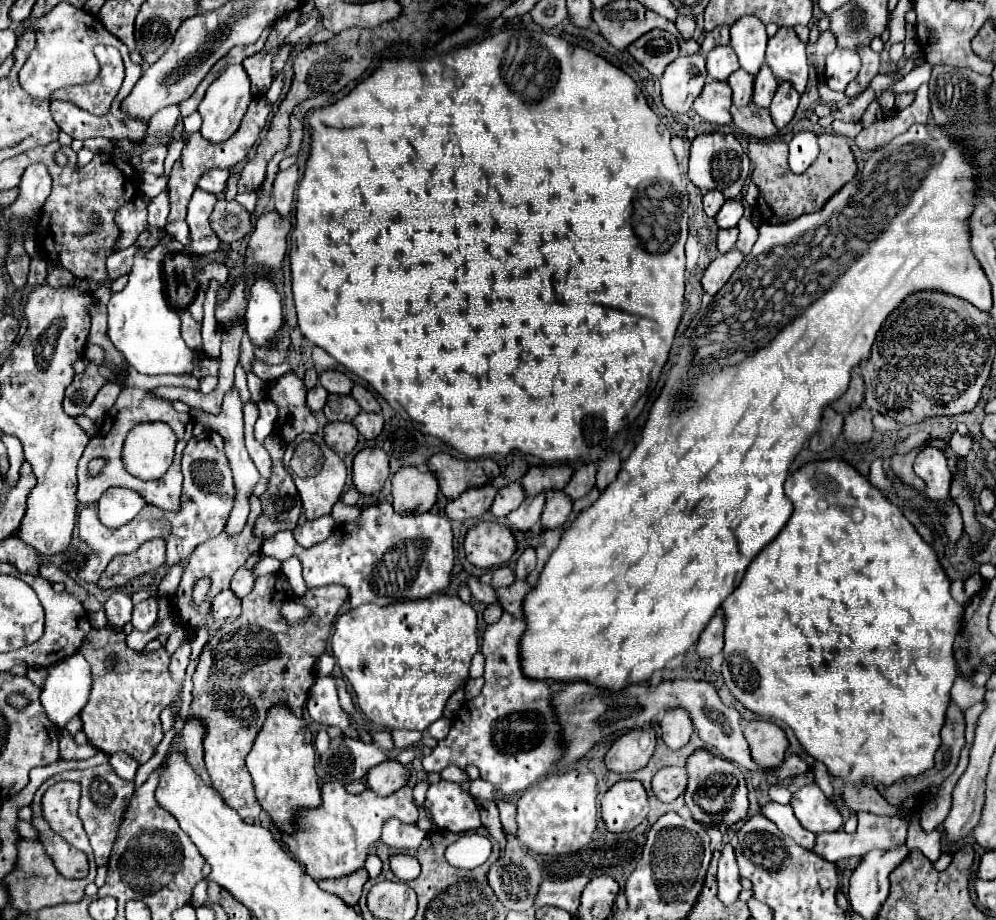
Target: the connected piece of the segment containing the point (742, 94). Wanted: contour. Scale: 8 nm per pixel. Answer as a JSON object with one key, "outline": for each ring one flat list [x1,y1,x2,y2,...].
{"outline":[[737,69,737,73,733,73,729,77,729,85,733,89,733,105,737,107,743,107,751,101,751,95,753,95,753,75,745,73,743,69]]}

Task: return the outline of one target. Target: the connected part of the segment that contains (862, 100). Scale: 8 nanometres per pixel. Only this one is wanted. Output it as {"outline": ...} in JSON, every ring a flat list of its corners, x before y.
{"outline":[[869,86,861,95,857,95,857,97,853,97,849,103,855,103,855,121,861,121,861,117,863,117,863,113,865,113,865,109,867,109,867,105,873,101,873,97,875,97,874,90]]}

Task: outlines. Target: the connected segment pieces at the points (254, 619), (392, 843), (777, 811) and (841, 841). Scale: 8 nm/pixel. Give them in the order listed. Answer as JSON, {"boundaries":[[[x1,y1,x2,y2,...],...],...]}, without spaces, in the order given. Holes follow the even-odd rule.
{"boundaries":[[[279,573,261,575,257,577,257,583,253,591,243,597,243,615,231,623,225,623,219,631,213,633,209,643,205,645,199,665,193,675,193,703,191,711,197,713,207,725,209,733,205,735,205,765,209,771,209,777,213,781,213,789,219,791,221,799,235,809,243,819,251,817,257,819,261,815,261,807,257,805,255,793,253,793,253,781,249,777,249,771,245,767,245,757,251,751,257,733,261,731,265,717,273,705,285,703,295,717,301,717,303,705,309,697,309,689,317,679,317,659,325,653,327,639,331,633,331,625,335,615,339,613,341,605,345,603,345,589,341,585,327,585,327,587,315,587,309,589,303,597,297,597,287,581,287,577],[287,601,295,601,299,605,305,605,311,613,301,623,287,623,281,615,281,605]],[[389,819,383,827,381,841,393,849,417,849,421,841,425,839,425,833,417,829,417,825,405,825,401,821]],[[767,803,763,807,763,815,767,819,771,819,781,833,789,835,797,845,801,845,803,849,813,849,815,845,815,833,809,833,795,817,793,807,791,805,781,805,781,803]],[[857,813,859,817,859,825,854,833,846,833,843,830,836,832,823,832,817,835,817,845,815,845,815,853,825,857,827,861,839,861,839,859,847,859,847,857,863,857,865,853,869,853,871,849,895,849,905,845,907,839,907,821,901,817,879,817,873,813]]]}

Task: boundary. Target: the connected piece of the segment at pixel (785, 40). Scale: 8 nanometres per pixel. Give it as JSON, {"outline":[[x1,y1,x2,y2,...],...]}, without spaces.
{"outline":[[781,27,777,35,769,39,765,59,779,81,789,81,787,71,793,65,793,87,797,89,799,95,805,91,807,77,809,77,805,43,799,41,797,33,791,27]]}

